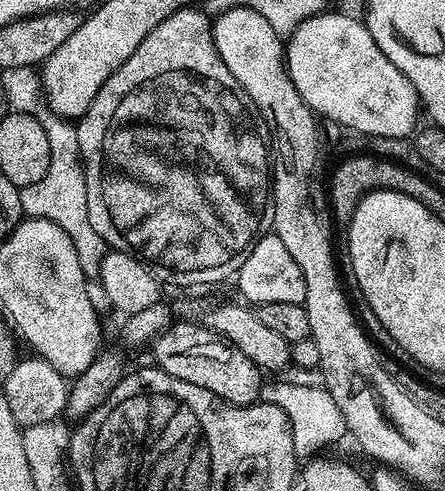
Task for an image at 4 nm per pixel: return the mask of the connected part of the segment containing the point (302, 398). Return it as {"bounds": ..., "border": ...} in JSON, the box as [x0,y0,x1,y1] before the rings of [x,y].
{"bounds":[261,381,348,458],"border":[[[275,381],[271,385],[270,382],[264,384],[261,397],[266,404],[276,405],[285,411],[287,421],[291,424],[296,458],[314,458],[320,451],[327,451],[330,445],[348,436],[345,415],[341,415],[337,403],[333,403],[333,395],[322,384],[298,385],[295,381]]]}

